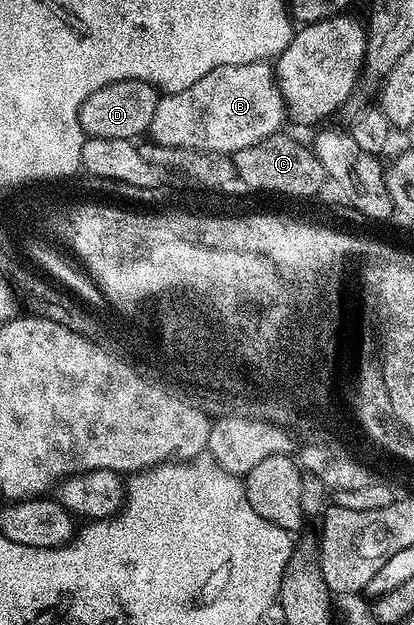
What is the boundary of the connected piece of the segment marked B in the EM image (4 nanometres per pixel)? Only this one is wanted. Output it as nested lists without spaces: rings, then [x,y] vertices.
[[[263,62],[226,64],[209,70],[205,78],[197,78],[185,90],[160,95],[155,101],[149,136],[167,148],[234,154],[278,133],[282,124],[285,109],[272,69]]]

